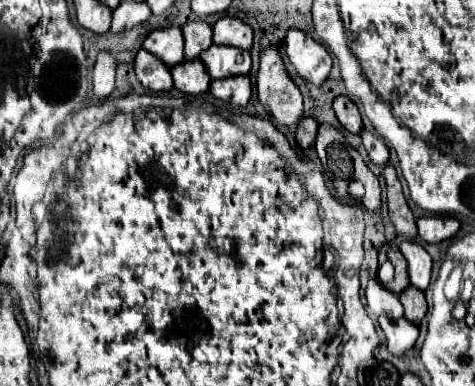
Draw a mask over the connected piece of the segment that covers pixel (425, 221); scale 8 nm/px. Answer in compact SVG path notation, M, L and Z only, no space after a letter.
M421 217L417 219L417 227L423 241L441 243L459 231L459 221L455 217Z

